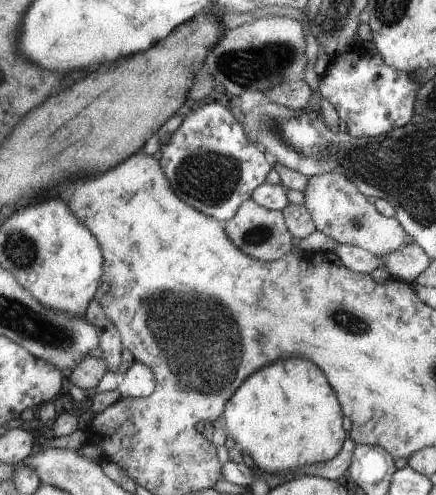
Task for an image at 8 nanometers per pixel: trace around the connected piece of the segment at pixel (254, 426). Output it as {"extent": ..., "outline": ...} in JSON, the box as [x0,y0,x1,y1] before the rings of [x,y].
{"extent":[223,356,346,474],"outline":[[[292,356],[288,361],[274,361],[266,369],[260,369],[238,388],[225,405],[223,413],[225,431],[236,442],[242,455],[246,453],[247,462],[258,466],[267,474],[289,472],[301,465],[330,461],[341,451],[346,431],[342,427],[342,410],[334,389],[328,385],[326,375],[308,359]]]}

